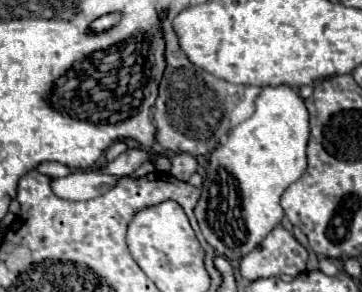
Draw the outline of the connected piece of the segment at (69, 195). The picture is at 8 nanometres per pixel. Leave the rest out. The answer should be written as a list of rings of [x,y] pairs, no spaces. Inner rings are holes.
[[[75,171],[75,173],[69,173],[67,177],[51,179],[51,189],[61,199],[87,201],[111,189],[113,181],[117,181],[117,177],[101,175],[97,171]]]

